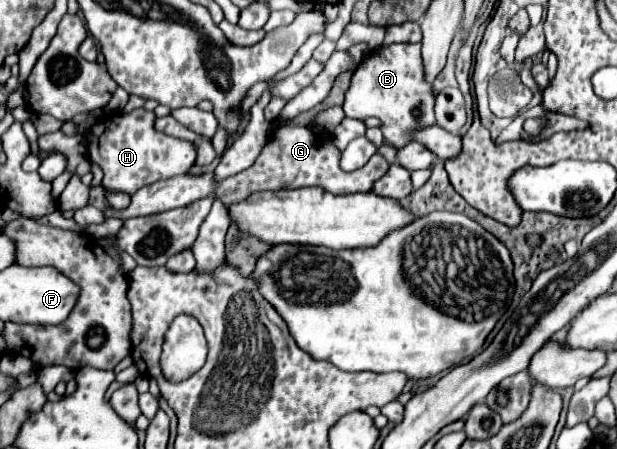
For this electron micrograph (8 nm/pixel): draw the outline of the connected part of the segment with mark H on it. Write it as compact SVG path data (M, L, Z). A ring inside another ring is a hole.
M135 109L129 115L109 117L97 121L87 133L87 155L91 161L101 165L105 177L103 185L111 191L135 193L145 185L155 181L171 179L175 175L189 173L195 163L195 147L189 141L169 137L155 131L155 113L145 109Z

